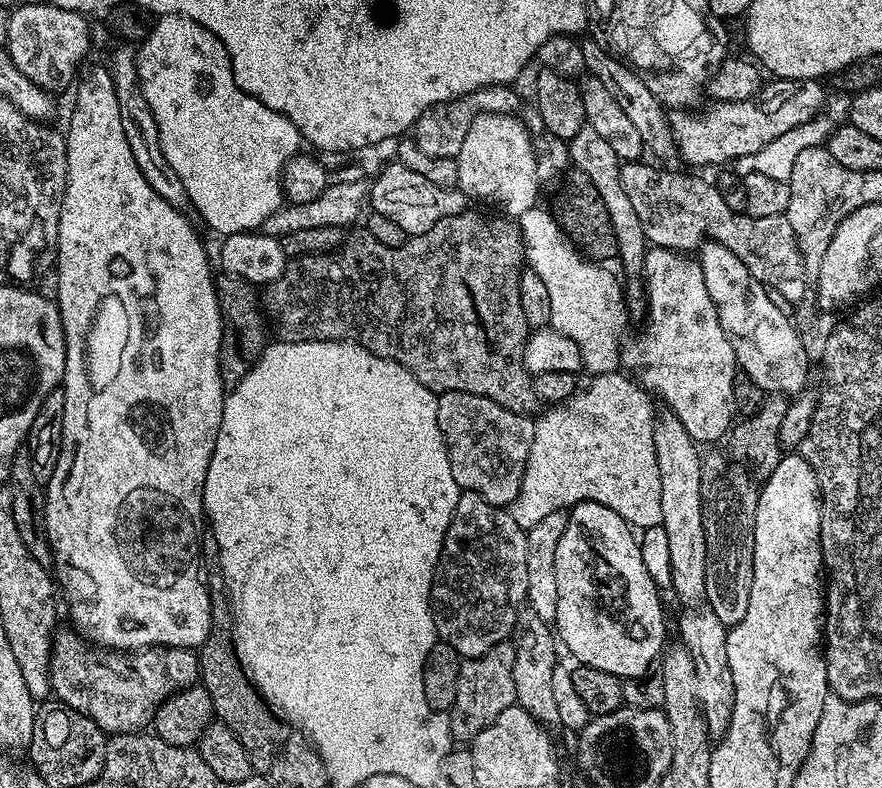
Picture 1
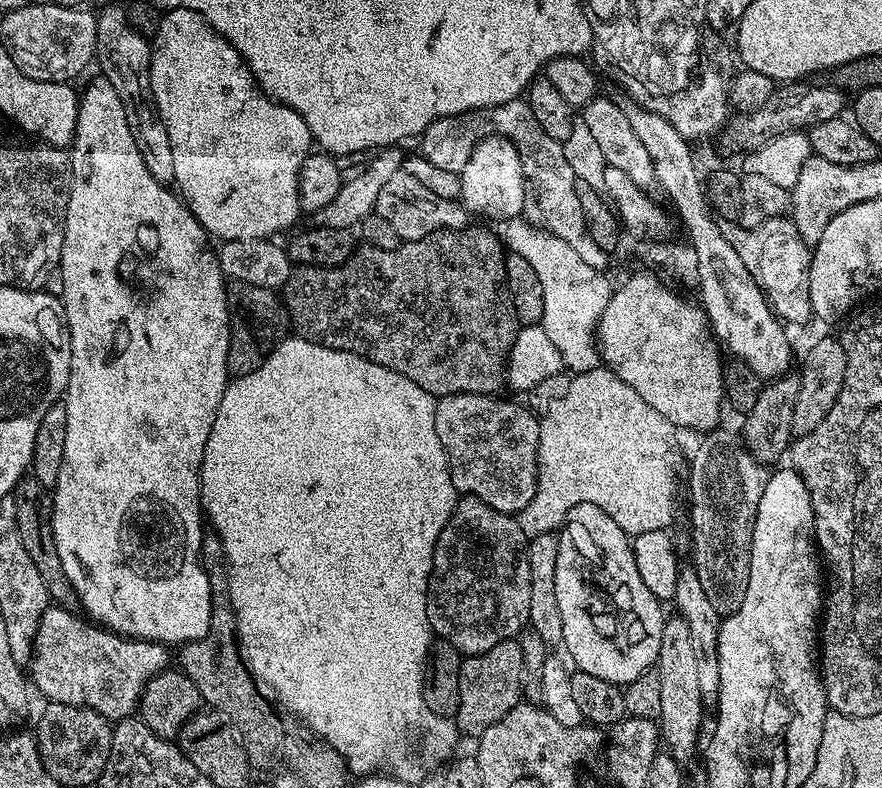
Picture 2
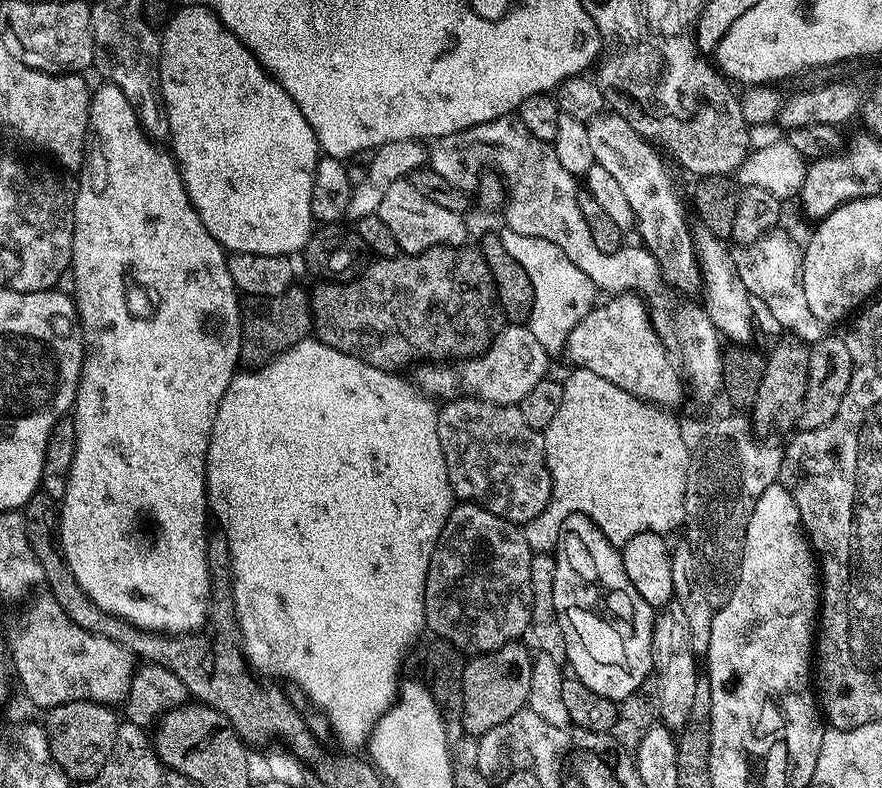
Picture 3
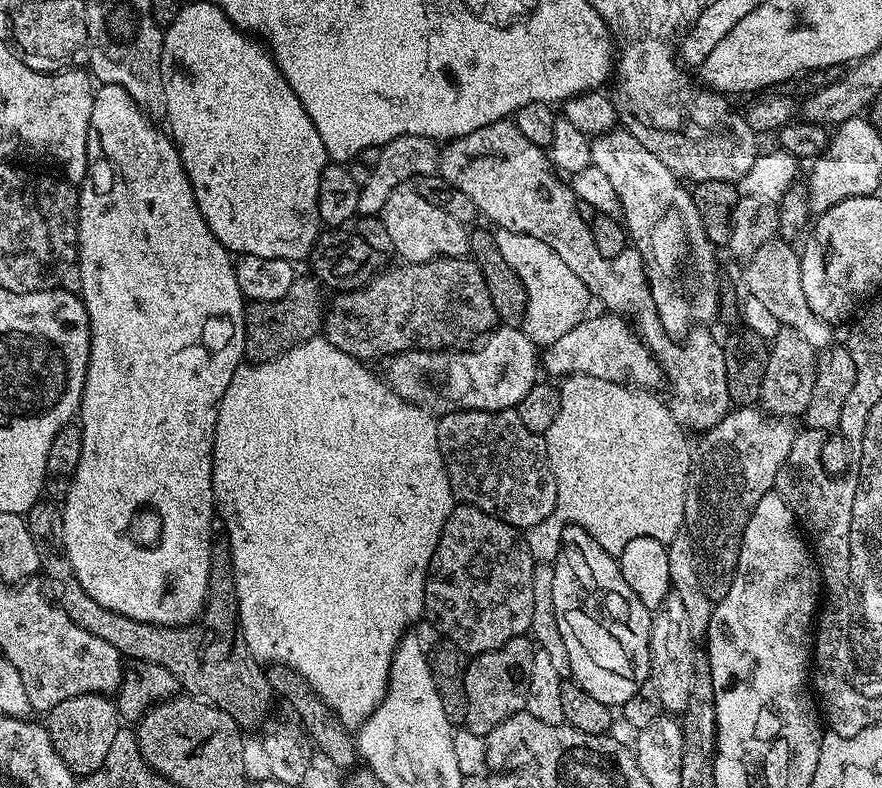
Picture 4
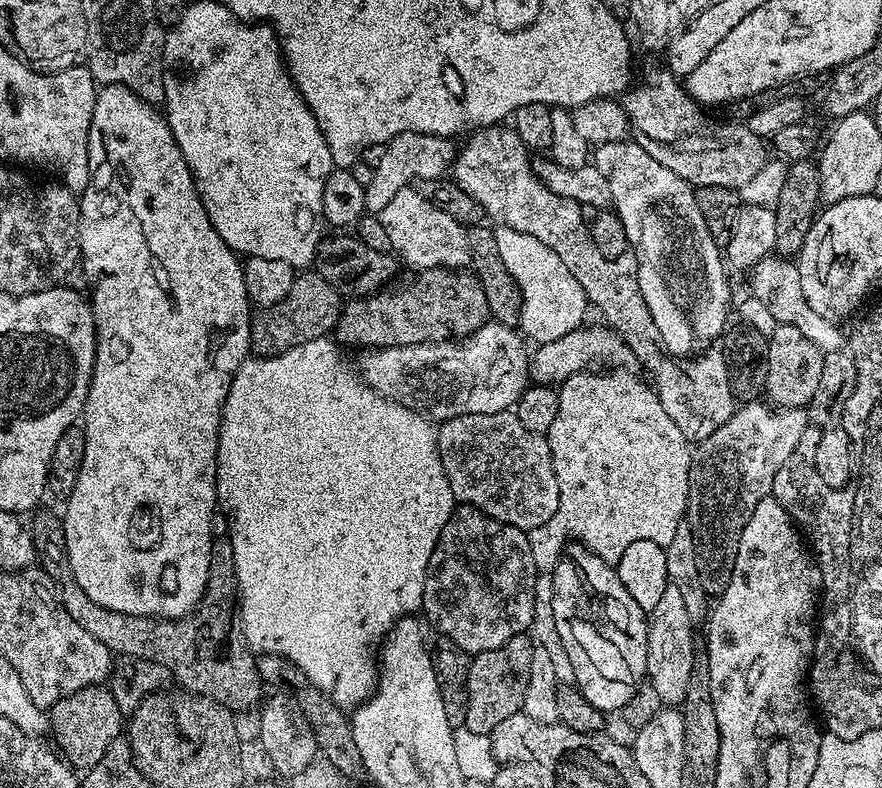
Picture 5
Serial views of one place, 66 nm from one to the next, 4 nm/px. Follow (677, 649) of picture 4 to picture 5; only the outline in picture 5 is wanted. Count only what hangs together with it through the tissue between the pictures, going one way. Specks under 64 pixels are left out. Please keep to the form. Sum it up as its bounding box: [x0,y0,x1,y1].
[646,582,694,706]

